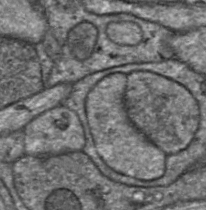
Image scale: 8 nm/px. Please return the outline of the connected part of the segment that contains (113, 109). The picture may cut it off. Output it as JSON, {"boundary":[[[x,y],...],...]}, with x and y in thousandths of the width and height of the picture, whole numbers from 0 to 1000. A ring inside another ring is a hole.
{"boundary":[[[544,348],[437,429],[413,481],[427,590],[471,724],[534,800],[680,857],[743,857],[791,833],[806,733],[631,576],[602,495],[612,400],[617,357]]]}

